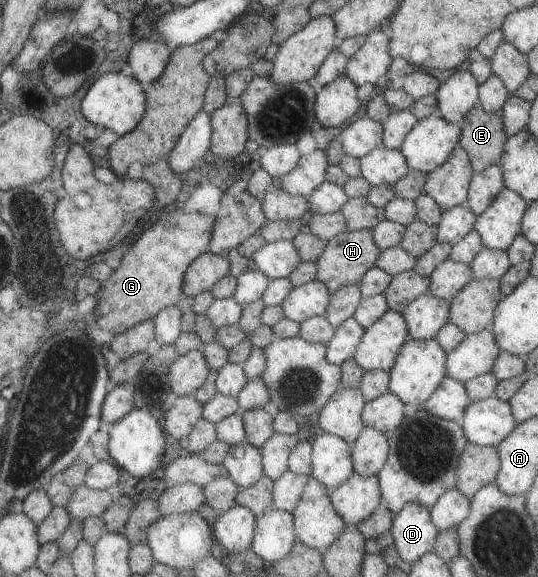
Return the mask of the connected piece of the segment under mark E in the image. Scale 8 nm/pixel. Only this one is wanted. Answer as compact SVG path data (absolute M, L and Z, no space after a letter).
M474 106L464 114L459 125L458 146L466 152L472 172L497 164L507 139L500 111L489 113Z

